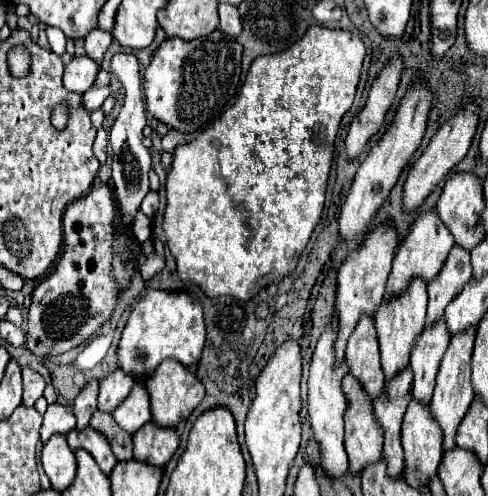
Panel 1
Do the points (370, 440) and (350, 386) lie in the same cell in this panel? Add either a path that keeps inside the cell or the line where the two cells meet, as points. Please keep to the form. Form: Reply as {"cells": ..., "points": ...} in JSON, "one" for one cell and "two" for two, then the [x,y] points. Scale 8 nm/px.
{"cells":"one","points":[[372,438]]}

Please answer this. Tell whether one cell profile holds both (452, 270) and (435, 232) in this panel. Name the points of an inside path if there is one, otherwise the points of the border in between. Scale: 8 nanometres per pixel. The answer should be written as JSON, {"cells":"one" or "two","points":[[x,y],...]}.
{"cells":"two","points":[[426,284],[429,284],[437,277],[438,272],[445,265],[451,249],[456,244]]}

